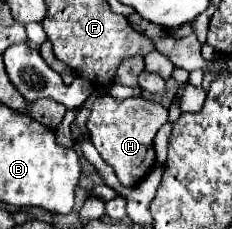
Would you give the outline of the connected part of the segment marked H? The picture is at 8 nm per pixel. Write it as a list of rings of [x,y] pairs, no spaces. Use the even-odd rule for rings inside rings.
[[[108,95],[98,99],[92,107],[92,115],[88,117],[90,139],[102,159],[114,169],[116,177],[124,187],[134,187],[154,165],[156,153],[152,141],[158,129],[168,121],[168,109],[158,101],[150,101],[144,97],[130,97],[124,101],[116,101]]]

